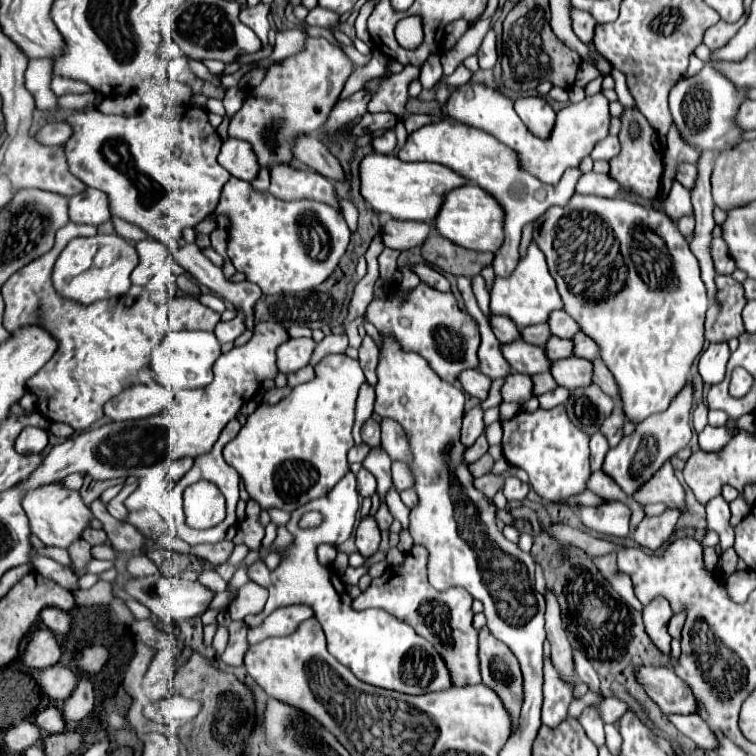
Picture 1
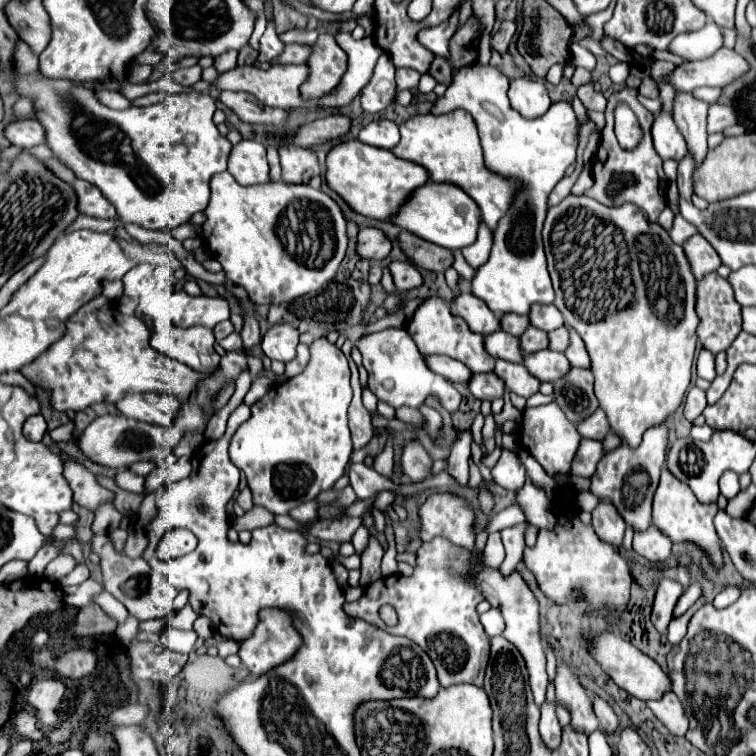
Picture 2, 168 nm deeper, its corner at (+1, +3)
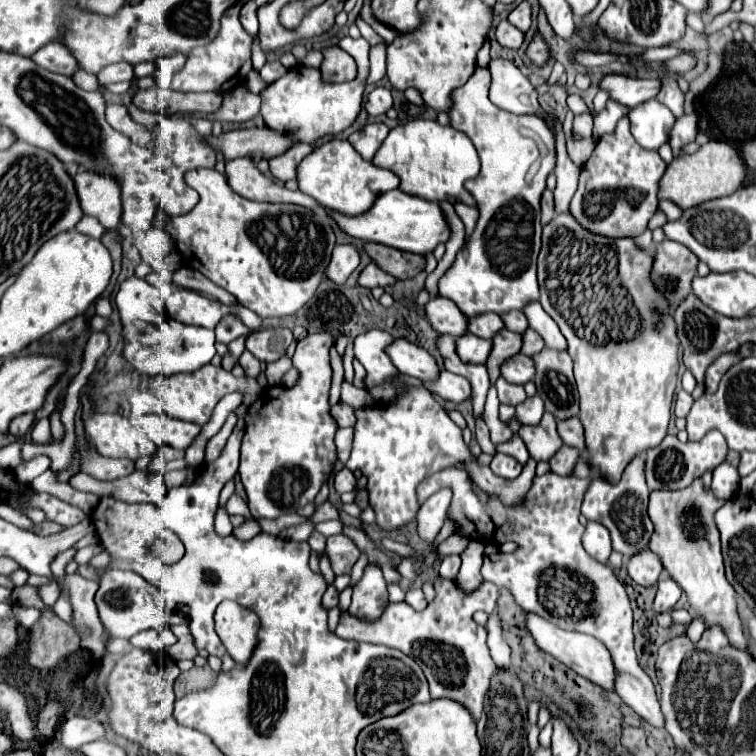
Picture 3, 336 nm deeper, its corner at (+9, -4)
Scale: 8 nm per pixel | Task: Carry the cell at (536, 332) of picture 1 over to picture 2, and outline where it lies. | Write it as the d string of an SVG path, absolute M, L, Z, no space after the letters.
M503 314L501 316L501 330L513 334L513 336L521 336L521 332L525 332L525 328L529 328L529 316L517 316L517 314Z

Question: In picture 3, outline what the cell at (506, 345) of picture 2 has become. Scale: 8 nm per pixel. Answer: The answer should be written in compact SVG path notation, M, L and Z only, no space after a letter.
M467 333L457 337L457 355L461 355L461 361L465 363L485 363L489 351L491 351L489 339L473 337Z

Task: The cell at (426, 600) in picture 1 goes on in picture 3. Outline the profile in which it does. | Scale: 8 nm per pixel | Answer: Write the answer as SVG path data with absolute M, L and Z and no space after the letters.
M435 579L437 597L427 605L425 611L415 611L407 603L389 603L383 617L375 623L361 621L343 613L337 625L335 635L341 639L353 639L363 643L377 643L385 647L393 647L409 655L423 669L431 699L451 699L461 703L473 717L479 721L483 713L483 699L489 691L489 683L497 673L497 667L489 655L487 647L487 631L485 627L473 621L473 613L477 609L495 609L495 601L499 589L493 583L483 583L473 593L463 593L453 579Z

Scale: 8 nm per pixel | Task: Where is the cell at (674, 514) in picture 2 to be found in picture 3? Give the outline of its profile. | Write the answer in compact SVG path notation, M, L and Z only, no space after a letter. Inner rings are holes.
M695 479L687 489L683 491L653 491L649 495L649 517L655 525L655 531L653 531L653 537L651 537L651 543L649 543L649 549L659 555L665 571L677 579L677 583L681 585L681 589L687 593L687 599L689 599L689 605L691 605L691 611L695 617L699 617L705 627L721 627L731 643L731 647L737 647L741 651L751 651L749 647L749 641L743 633L743 625L741 625L741 619L737 615L737 593L735 589L729 585L729 581L725 579L725 569L723 569L723 557L721 557L721 541L719 541L719 531L717 531L717 525L715 525L715 511L723 505L725 501L723 499L717 499L713 495L711 489L705 491L703 487L703 481L701 479ZM693 511L697 511L697 531L693 533L689 527L687 521L683 521L683 515L687 515L691 519L691 523L695 523L693 519Z

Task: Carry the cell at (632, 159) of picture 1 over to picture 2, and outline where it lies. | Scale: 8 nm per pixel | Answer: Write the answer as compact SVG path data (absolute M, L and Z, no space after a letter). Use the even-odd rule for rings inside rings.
M625 86L619 92L613 92L613 96L607 102L607 126L601 132L601 148L597 152L597 160L593 164L593 178L595 184L593 188L587 190L585 196L595 198L597 202L605 204L605 206L619 206L623 202L631 202L637 204L651 222L657 220L657 216L661 214L661 210L665 208L665 188L667 188L667 180L663 174L663 160L657 156L655 148L653 148L653 140L651 140L651 126L653 126L653 114L637 100L639 90L637 88L629 88ZM619 102L625 102L631 106L631 110L637 114L641 128L643 128L643 140L639 142L639 146L635 150L623 150L615 138L613 132L613 108L617 108Z

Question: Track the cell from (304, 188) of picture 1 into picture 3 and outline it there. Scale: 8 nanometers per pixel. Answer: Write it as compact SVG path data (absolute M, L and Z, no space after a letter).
M295 143L295 147L289 147L283 155L277 155L269 159L269 169L279 181L289 181L295 179L295 167L301 163L303 157L307 157L313 151L311 145L307 143Z

